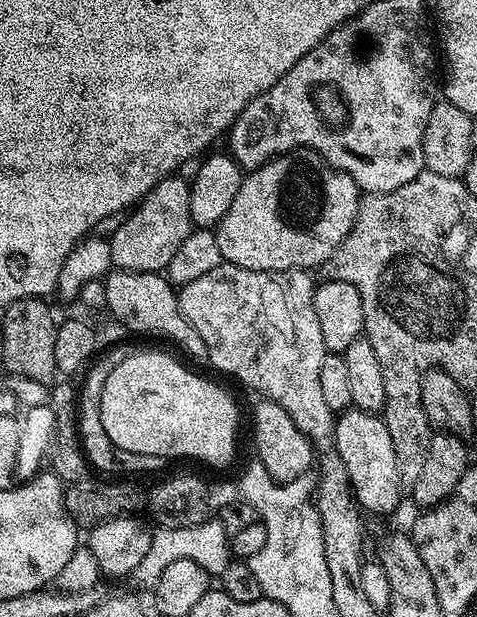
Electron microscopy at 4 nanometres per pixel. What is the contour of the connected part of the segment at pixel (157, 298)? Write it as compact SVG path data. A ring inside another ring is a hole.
M113 269L103 279L107 313L112 313L126 329L133 330L136 334L153 334L156 338L169 338L170 341L177 342L190 357L207 359L208 353L206 344L202 344L202 336L198 336L198 332L194 332L194 328L186 320L186 316L182 316L177 291L174 286L172 290L171 284L164 277L163 273L132 273L128 270Z

